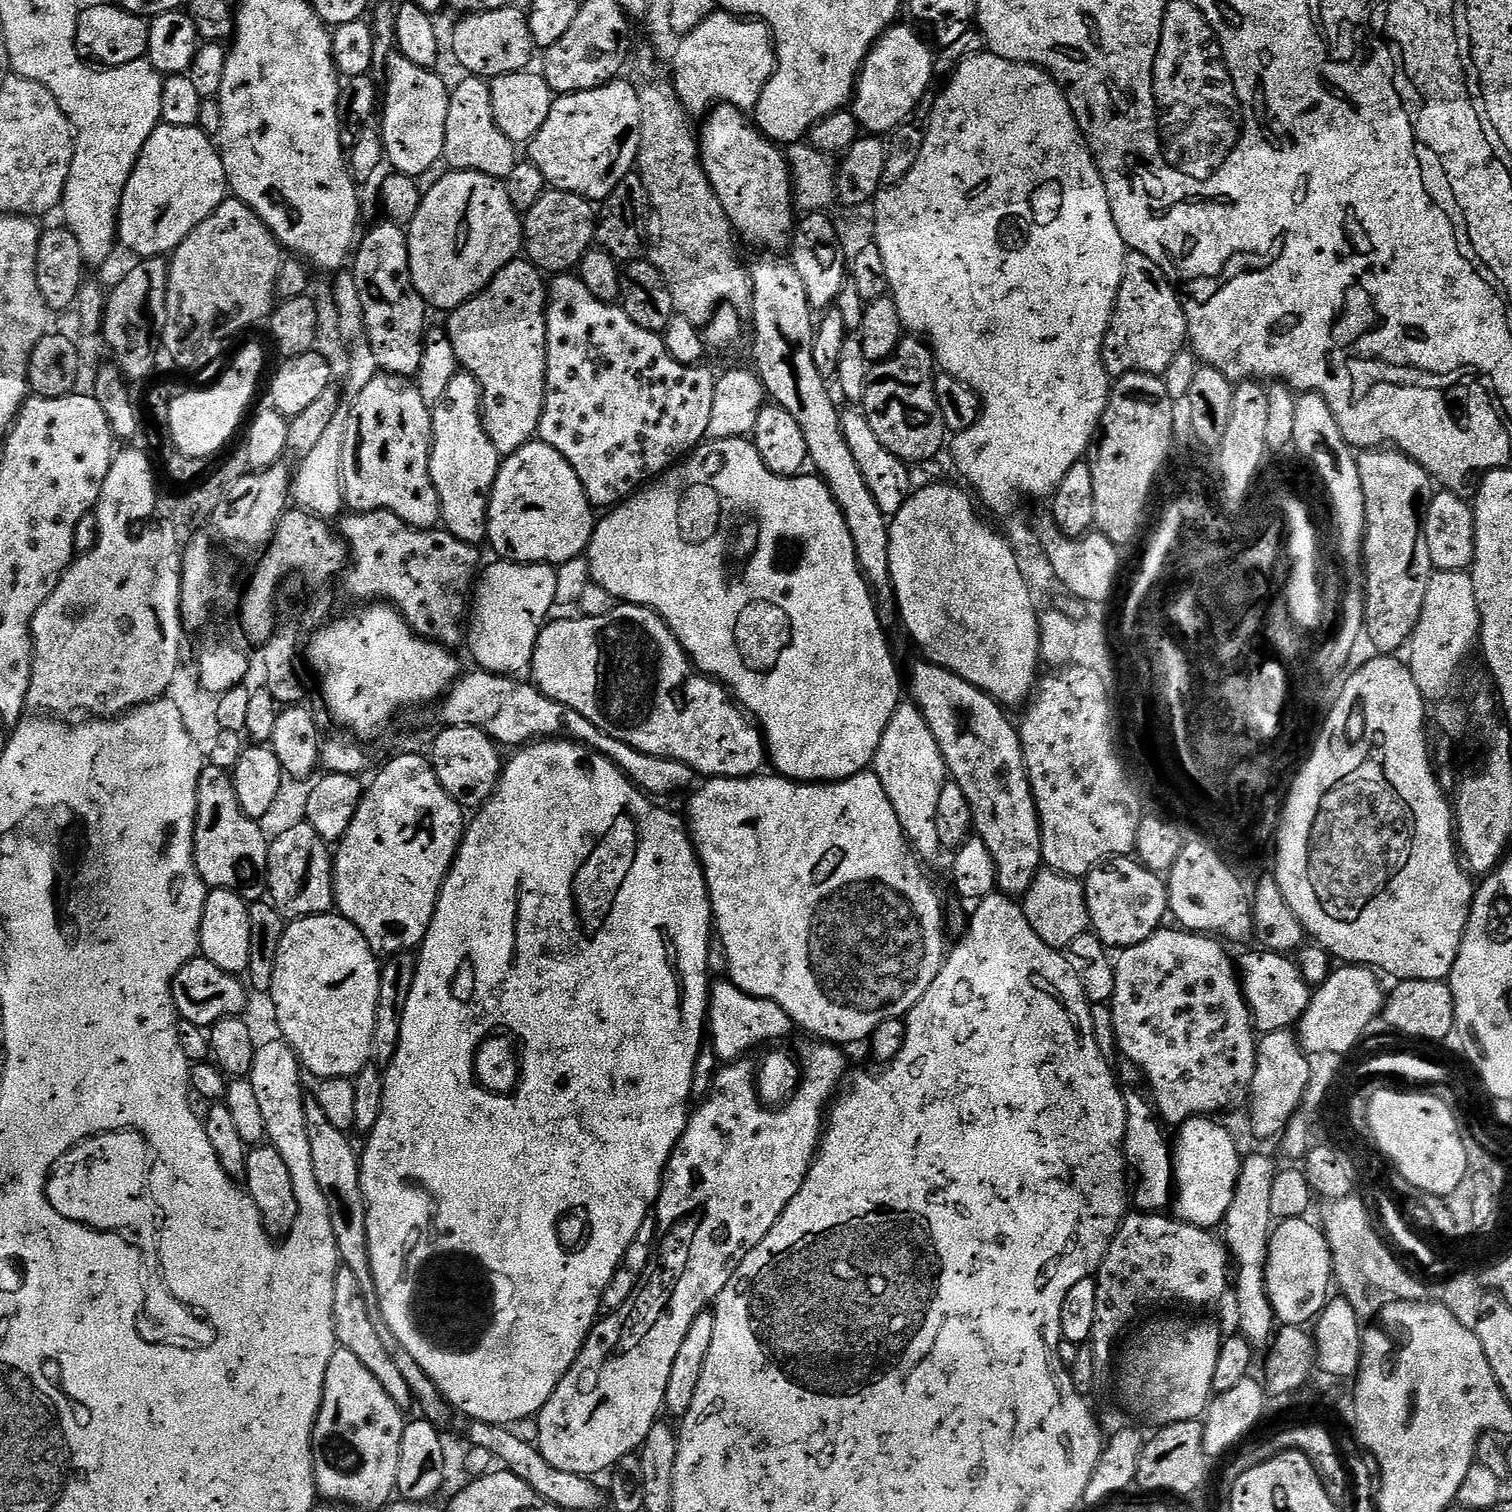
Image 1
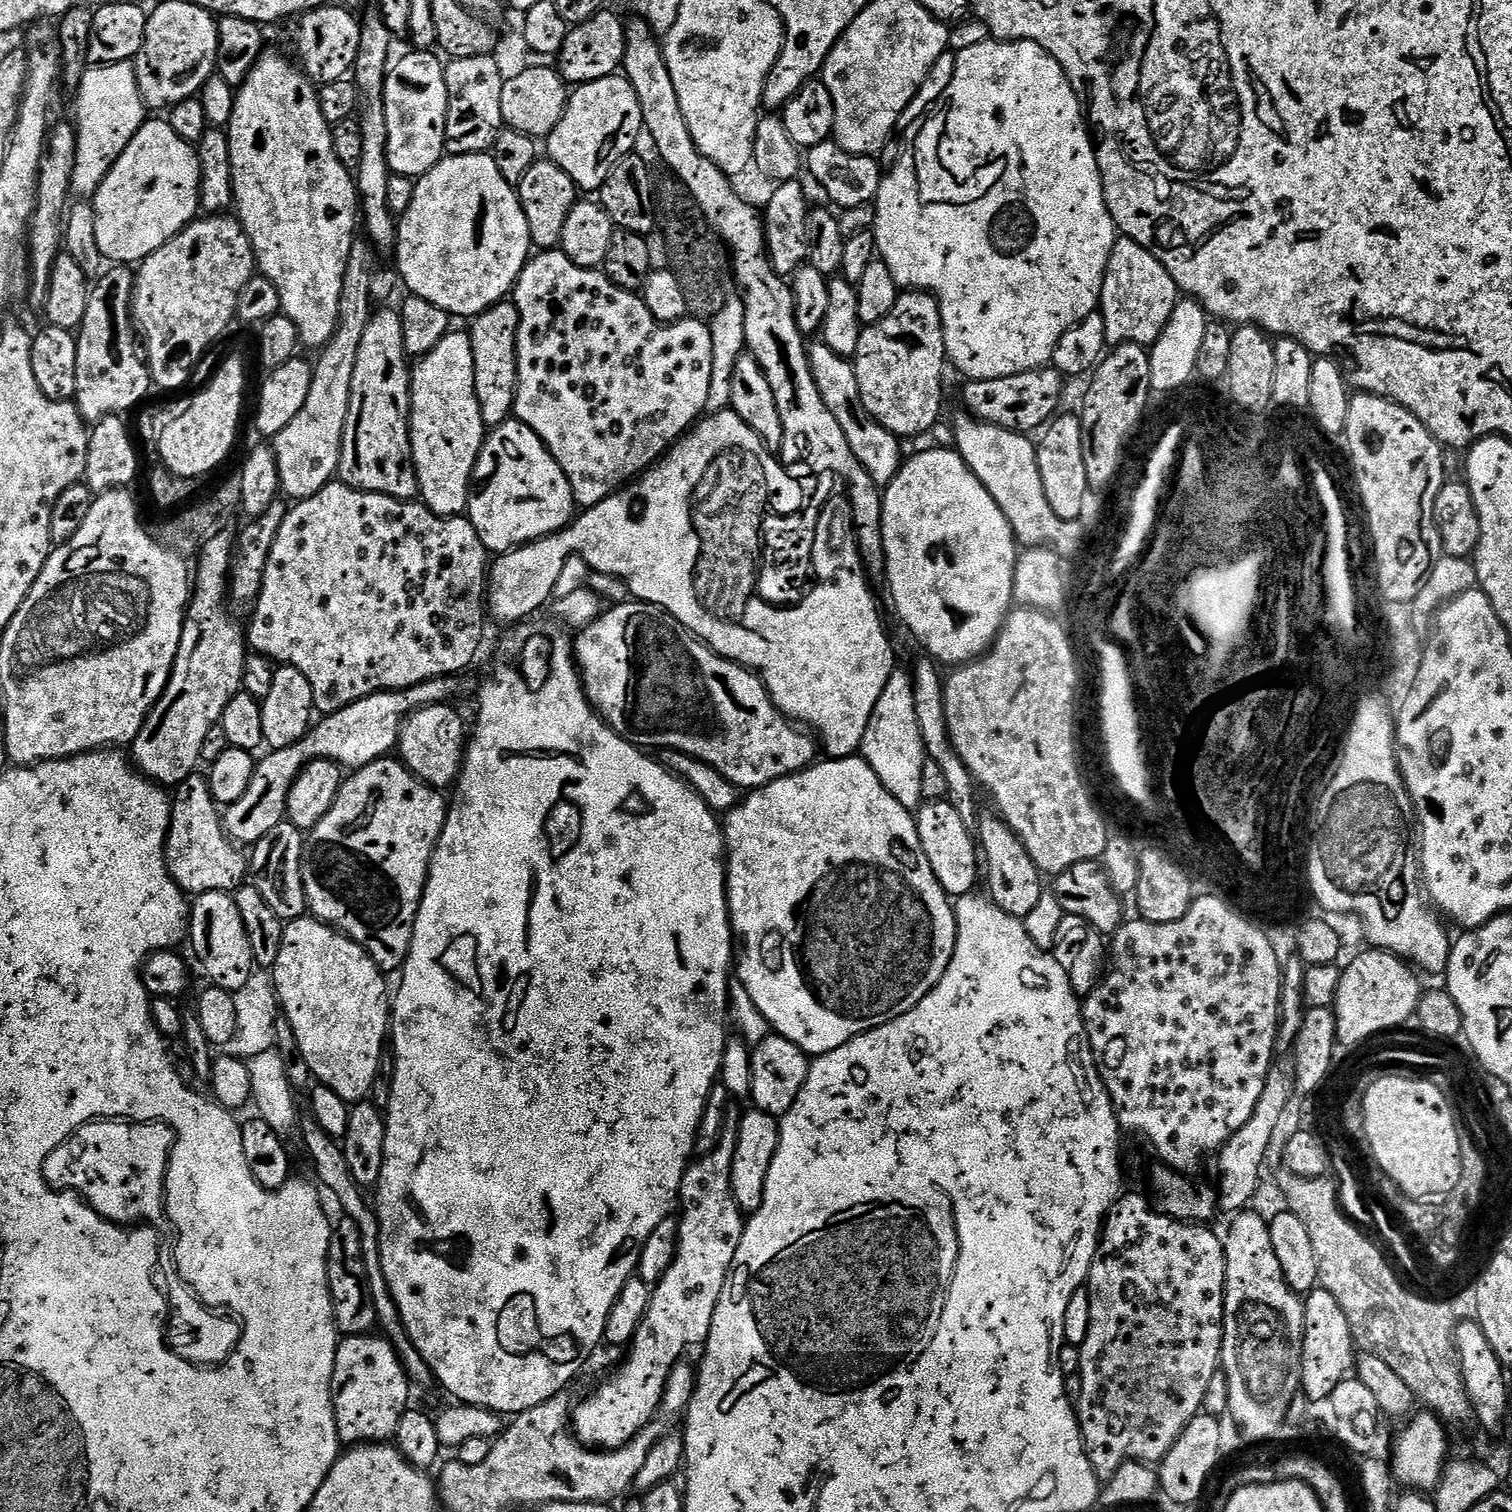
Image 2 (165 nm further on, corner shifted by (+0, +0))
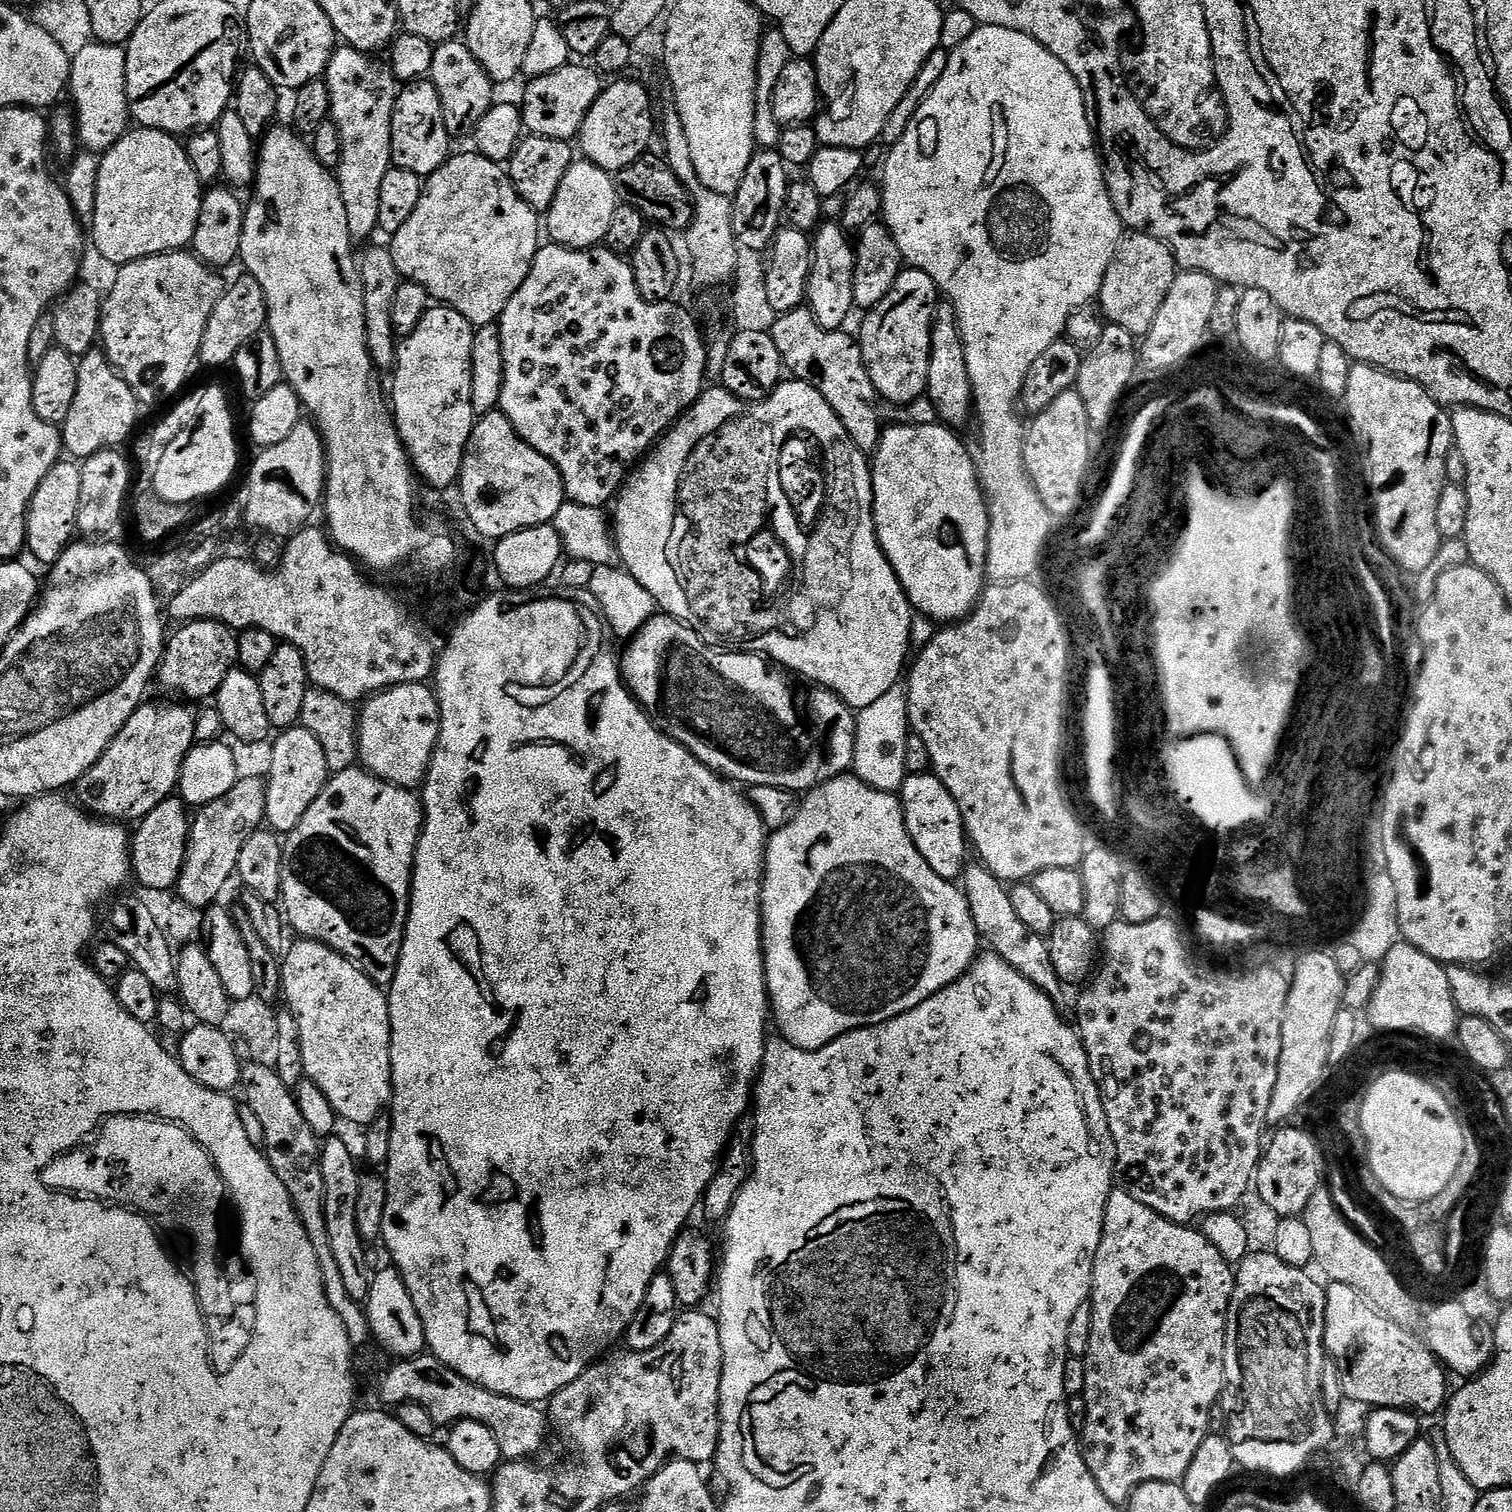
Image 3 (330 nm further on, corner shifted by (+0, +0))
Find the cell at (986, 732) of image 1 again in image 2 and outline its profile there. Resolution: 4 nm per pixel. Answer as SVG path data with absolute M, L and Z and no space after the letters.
M985 815L978 824L978 848L986 865L986 880L988 876L986 892L998 907L1006 910L1006 914L1023 918L1034 910L1034 906L1038 906L1038 898L1046 894L1046 888L1040 881L1042 873L1013 828L999 815L991 815Z

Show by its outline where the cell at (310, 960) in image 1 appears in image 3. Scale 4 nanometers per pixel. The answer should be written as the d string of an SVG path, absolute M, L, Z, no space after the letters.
M303 938L297 939L295 942L297 944L289 943L287 945L282 956L280 965L281 986L283 999L288 999L287 1011L291 1012L296 1020L297 1038L300 1043L302 1062L304 1063L304 1076L313 1080L318 1086L318 1090L322 1090L322 1094L326 1094L330 1106L334 1106L336 1115L341 1121L349 1120L352 1124L365 1126L371 1123L377 1115L383 1113L389 1107L392 1099L392 1027L390 1026L390 1010L388 1009L388 997L385 989L378 987L358 965L347 960L342 954L335 952L330 946L326 946L317 940L305 940Z

